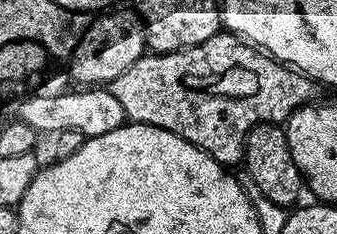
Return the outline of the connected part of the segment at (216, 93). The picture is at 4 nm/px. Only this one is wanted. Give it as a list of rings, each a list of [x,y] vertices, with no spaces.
[[[218,33],[199,45],[179,49],[171,53],[146,53],[115,77],[107,85],[107,90],[123,105],[126,120],[146,123],[159,129],[167,129],[183,141],[205,151],[222,165],[240,164],[245,157],[245,139],[249,130],[261,123],[283,125],[300,107],[314,102],[314,80],[301,71],[277,62],[272,55],[256,48],[251,43],[228,33]]]

